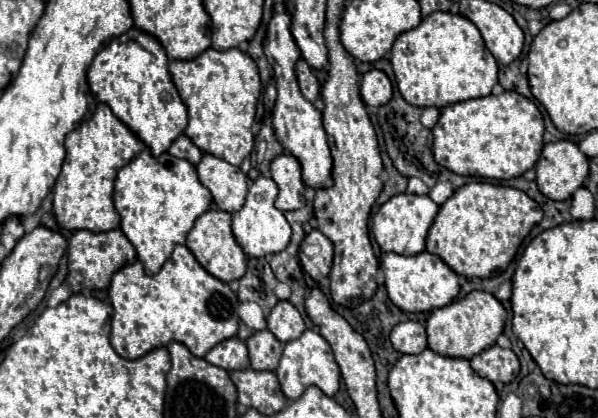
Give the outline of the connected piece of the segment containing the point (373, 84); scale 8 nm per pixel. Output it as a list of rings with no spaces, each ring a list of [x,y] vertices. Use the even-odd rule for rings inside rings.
[[[372,69],[364,73],[360,93],[366,105],[384,105],[392,99],[392,83],[384,71]]]

